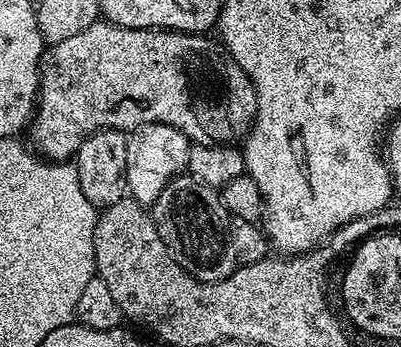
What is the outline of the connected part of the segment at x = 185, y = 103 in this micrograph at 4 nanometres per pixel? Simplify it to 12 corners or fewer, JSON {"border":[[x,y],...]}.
{"border":[[97,21],[40,64],[31,146],[173,126],[239,144],[254,85],[204,33]]}

